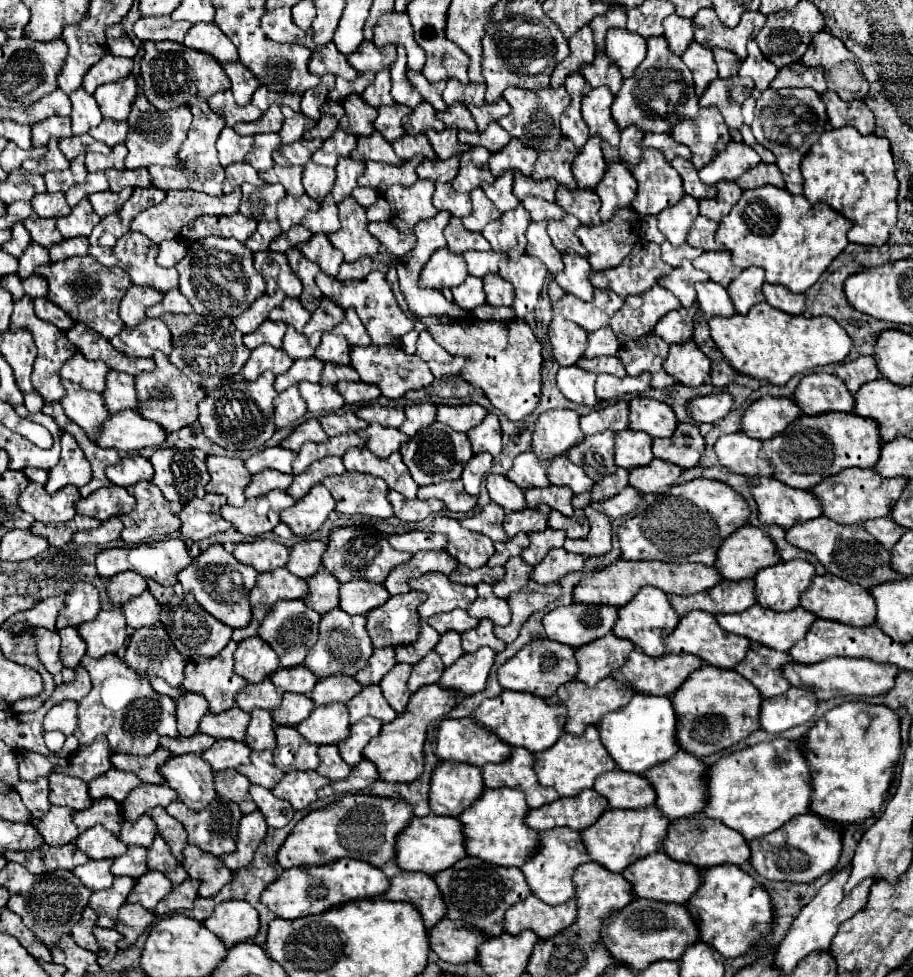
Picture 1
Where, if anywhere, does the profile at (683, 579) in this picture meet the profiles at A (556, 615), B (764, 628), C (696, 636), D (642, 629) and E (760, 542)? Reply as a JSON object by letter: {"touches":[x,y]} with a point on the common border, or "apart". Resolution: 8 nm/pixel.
{"A":{"touches":[596,604]},"B":"apart","C":"apart","D":{"touches":[640,589]},"E":{"touches":[718,572]}}

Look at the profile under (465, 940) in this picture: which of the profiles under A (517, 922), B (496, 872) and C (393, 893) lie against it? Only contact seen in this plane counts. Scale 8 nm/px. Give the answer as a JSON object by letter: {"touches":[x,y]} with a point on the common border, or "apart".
{"A":"apart","B":{"touches":[466,926]},"C":{"touches":[436,923]}}

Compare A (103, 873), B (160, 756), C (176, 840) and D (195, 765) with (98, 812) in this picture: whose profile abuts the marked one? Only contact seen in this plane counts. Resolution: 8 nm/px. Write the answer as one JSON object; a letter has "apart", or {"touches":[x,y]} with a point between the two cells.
{"A":"apart","B":"apart","C":"apart","D":"apart"}

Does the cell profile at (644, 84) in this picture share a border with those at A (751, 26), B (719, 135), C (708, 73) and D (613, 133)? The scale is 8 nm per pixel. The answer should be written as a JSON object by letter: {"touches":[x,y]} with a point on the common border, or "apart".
{"A":"apart","B":{"touches":[683,117]},"C":{"touches":[692,76]},"D":{"touches":[612,115]}}

